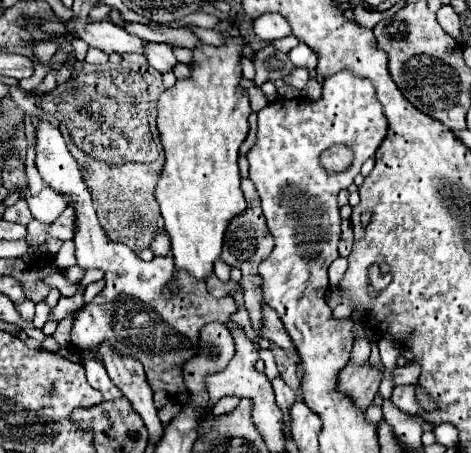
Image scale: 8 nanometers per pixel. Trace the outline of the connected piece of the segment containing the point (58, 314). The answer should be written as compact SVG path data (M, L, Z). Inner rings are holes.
M79 288L71 298L61 298L61 302L55 306L55 310L52 310L51 318L59 322L59 320L63 320L65 316L77 312L79 306L83 306L83 290L81 290L81 288Z

